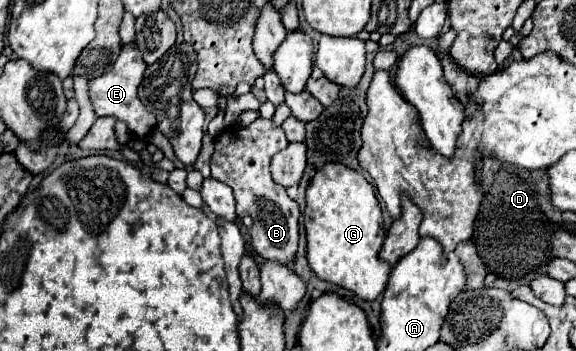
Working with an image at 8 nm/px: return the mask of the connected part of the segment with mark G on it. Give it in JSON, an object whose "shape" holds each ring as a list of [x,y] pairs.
{"shape":[[[326,164],[316,172],[306,190],[304,226],[310,268],[322,280],[352,290],[358,298],[372,302],[384,292],[390,274],[390,266],[378,258],[384,242],[380,224],[382,210],[372,184],[348,166]]]}

